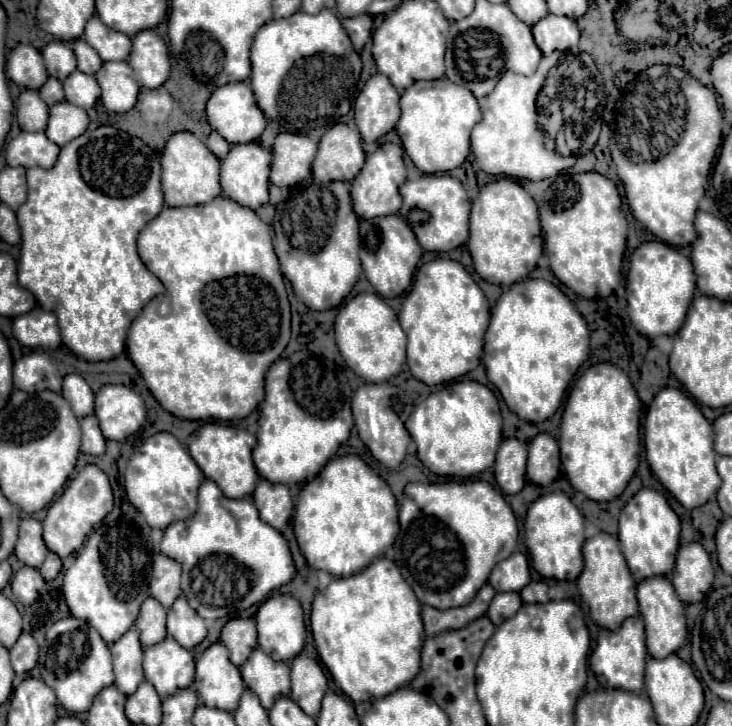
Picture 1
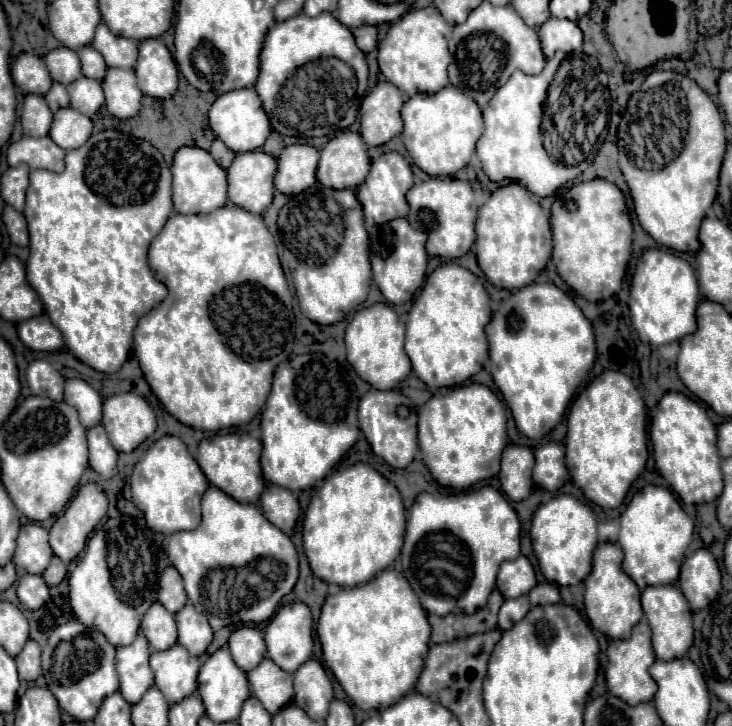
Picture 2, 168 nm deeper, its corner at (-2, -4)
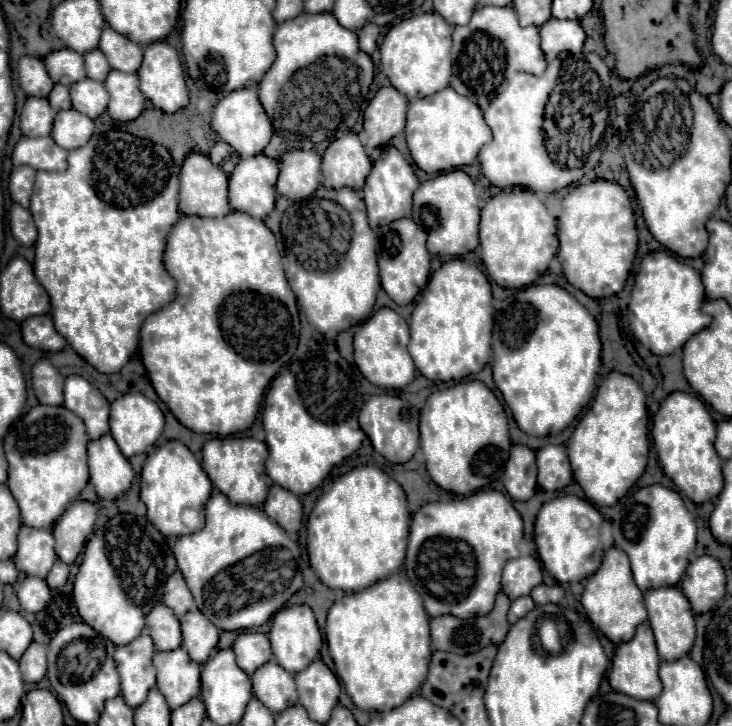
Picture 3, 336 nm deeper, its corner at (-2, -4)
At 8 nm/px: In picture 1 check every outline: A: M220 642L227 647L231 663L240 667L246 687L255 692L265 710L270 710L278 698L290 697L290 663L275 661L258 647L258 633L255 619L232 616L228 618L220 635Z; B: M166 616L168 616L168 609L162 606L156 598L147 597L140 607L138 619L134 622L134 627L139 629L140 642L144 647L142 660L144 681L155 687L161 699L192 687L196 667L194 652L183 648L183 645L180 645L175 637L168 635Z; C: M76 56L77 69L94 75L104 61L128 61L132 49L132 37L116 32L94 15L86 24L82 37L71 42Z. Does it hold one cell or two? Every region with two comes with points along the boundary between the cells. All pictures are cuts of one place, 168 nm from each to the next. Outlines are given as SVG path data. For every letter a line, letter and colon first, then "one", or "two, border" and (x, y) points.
A: two, border (257, 647), (249, 657), (241, 667)
B: two, border (167, 634), (159, 643), (154, 643), (144, 648)
C: two, border (81, 37), (92, 48), (104, 60)

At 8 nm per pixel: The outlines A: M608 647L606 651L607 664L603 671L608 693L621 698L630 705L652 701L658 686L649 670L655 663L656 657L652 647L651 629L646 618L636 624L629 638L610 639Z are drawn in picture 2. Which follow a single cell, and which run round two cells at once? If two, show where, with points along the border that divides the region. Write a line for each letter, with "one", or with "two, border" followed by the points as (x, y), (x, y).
A: one

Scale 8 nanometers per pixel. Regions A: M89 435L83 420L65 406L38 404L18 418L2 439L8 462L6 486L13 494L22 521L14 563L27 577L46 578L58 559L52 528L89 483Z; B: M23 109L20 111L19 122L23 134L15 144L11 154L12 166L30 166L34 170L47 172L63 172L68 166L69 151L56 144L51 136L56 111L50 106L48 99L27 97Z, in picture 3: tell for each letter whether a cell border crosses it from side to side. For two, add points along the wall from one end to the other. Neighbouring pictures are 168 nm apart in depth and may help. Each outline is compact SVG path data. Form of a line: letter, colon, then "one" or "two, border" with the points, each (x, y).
A: two, border (22, 525), (27, 524), (31, 527), (49, 529), (51, 531)
B: two, border (23, 135), (37, 136), (50, 135)

